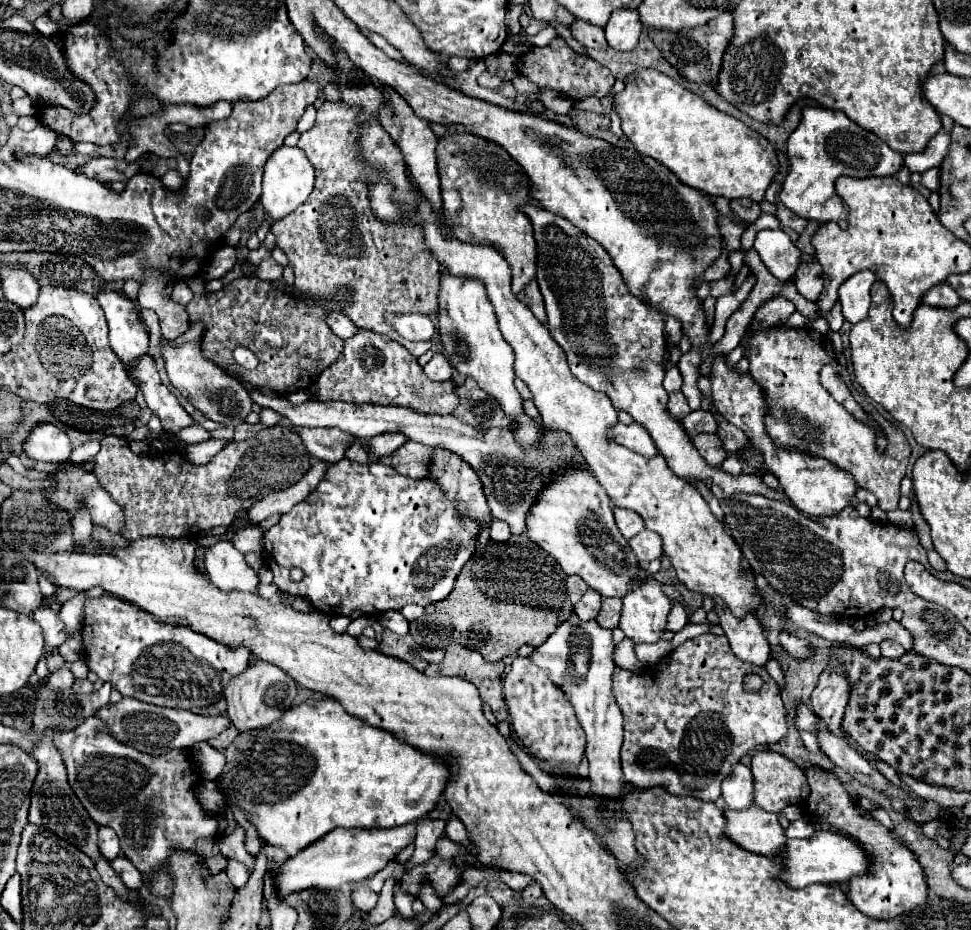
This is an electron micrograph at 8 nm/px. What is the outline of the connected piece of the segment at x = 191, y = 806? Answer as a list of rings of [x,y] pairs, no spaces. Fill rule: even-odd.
[[[91,716],[79,728],[67,732],[41,732],[51,736],[67,766],[69,784],[89,816],[101,824],[111,826],[119,840],[121,852],[137,866],[157,896],[171,896],[171,876],[159,866],[165,864],[171,848],[195,850],[195,840],[201,836],[217,836],[217,820],[201,810],[195,796],[193,764],[185,750],[171,750],[163,756],[149,756],[135,752],[117,742],[105,724]],[[159,874],[159,876],[157,876]]]

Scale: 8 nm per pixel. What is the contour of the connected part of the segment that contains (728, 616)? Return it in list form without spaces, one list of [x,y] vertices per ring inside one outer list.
[[[715,604],[715,612],[719,616],[719,626],[723,628],[725,636],[729,638],[731,650],[737,658],[743,662],[751,662],[757,666],[763,666],[771,654],[769,642],[765,638],[765,632],[757,618],[753,614],[747,614],[743,618],[737,618],[731,614],[731,610],[723,604]]]

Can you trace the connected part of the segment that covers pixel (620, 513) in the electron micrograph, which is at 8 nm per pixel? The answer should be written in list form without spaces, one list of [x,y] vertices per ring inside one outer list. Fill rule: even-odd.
[[[615,508],[615,520],[617,520],[617,528],[619,532],[631,540],[633,536],[637,536],[643,528],[645,528],[645,522],[641,520],[641,516],[633,510],[627,510],[627,508]]]

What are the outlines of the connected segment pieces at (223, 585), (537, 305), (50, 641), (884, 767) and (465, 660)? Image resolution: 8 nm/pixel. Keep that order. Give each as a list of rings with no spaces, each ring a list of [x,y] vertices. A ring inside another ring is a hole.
[[[221,540],[205,550],[205,570],[221,592],[249,592],[257,594],[259,578],[247,566],[243,554],[227,540]]]
[[[533,280],[533,282],[529,282],[529,284],[527,284],[527,288],[519,294],[519,300],[531,308],[531,312],[535,314],[535,318],[537,318],[541,324],[547,324],[543,296],[541,296],[539,286],[537,286],[537,282],[535,282],[535,280]]]
[[[41,606],[39,610],[35,610],[31,614],[31,618],[41,626],[43,636],[45,636],[45,650],[55,650],[57,646],[61,646],[67,638],[65,638],[65,628],[63,622],[59,618],[59,612],[51,610],[49,606]]]
[[[867,759],[867,760],[869,763],[877,766],[877,768],[880,770],[880,772],[883,772],[883,774],[885,774],[885,776],[887,776],[887,778],[889,778],[889,780],[891,780],[891,782],[893,782],[893,784],[897,784],[897,786],[899,786],[899,788],[903,788],[903,784],[901,784],[901,780],[899,780],[899,778],[897,778],[897,772],[895,772],[895,770],[893,770],[893,768],[891,768],[891,766],[889,766],[889,764],[885,763],[882,760],[878,760],[878,762],[876,760],[872,760],[872,759]]]
[[[451,644],[445,650],[445,658],[439,664],[429,664],[425,668],[427,676],[461,676],[479,688],[481,700],[489,704],[495,718],[507,720],[507,706],[501,694],[503,662],[487,662],[477,650],[469,650],[461,644]]]

